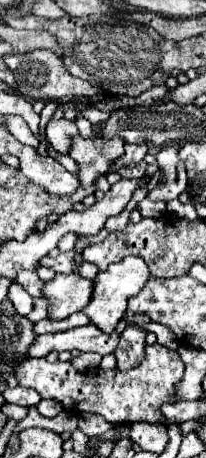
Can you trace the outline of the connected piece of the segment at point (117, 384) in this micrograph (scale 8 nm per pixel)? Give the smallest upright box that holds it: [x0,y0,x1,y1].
[16,344,184,424]

